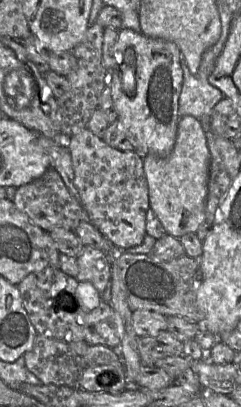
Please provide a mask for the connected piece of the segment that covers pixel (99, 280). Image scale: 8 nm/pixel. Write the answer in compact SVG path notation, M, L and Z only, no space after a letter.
M84 245L77 263L77 281L90 282L101 295L111 280L111 264L107 255L100 249Z

